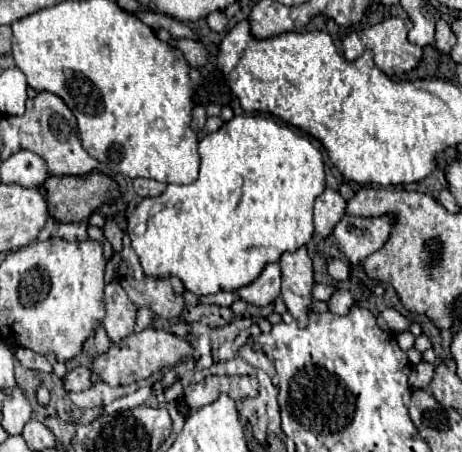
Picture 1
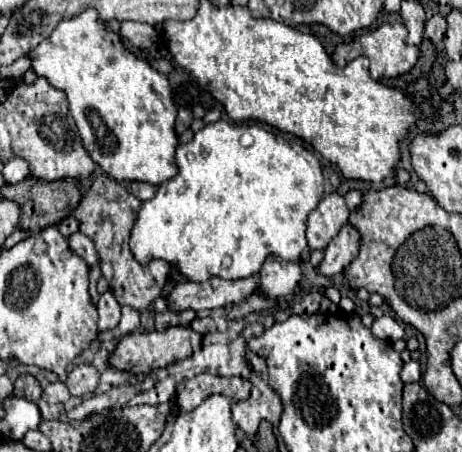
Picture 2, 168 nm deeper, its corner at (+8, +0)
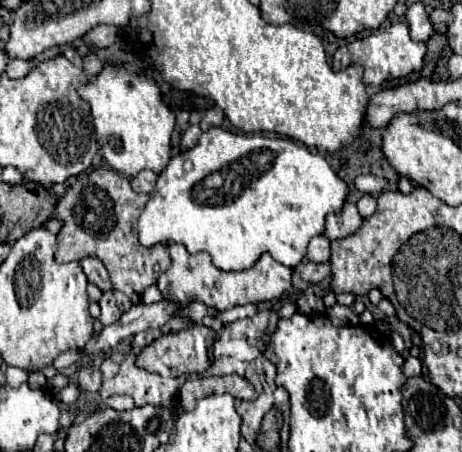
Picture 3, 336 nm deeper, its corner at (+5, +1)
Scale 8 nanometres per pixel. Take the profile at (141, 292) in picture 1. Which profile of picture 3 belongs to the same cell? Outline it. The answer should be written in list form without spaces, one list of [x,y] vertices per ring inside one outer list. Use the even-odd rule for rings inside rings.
[[[97,168],[79,176],[57,202],[55,218],[63,222],[63,228],[57,234],[57,260],[81,260],[81,250],[89,250],[91,256],[97,256],[105,264],[115,290],[127,296],[133,292],[143,294],[143,290],[157,284],[159,276],[171,266],[167,246],[145,248],[137,240],[137,220],[147,198],[149,194],[133,192],[129,180],[111,168]]]

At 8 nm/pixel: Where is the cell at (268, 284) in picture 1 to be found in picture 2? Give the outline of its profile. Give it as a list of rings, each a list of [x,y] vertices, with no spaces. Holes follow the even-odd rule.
[[[258,275],[226,281],[220,277],[212,277],[202,283],[184,283],[176,285],[168,295],[168,309],[170,311],[202,311],[202,309],[216,309],[230,303],[240,303],[252,293],[258,291]]]

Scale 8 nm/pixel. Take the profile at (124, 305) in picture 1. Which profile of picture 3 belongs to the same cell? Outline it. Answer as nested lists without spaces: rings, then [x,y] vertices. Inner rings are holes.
[[[109,290],[109,292],[103,292],[103,298],[99,300],[99,306],[99,320],[101,320],[105,326],[117,322],[117,320],[121,318],[121,314],[123,314],[123,312],[117,308],[117,302],[115,302],[115,296],[113,296],[111,290]]]

